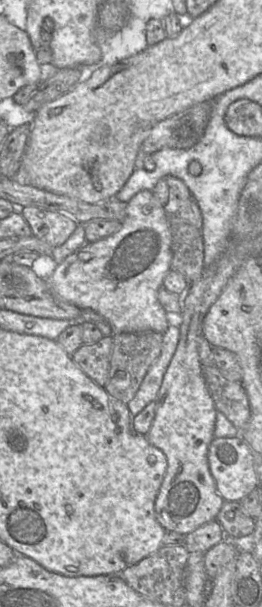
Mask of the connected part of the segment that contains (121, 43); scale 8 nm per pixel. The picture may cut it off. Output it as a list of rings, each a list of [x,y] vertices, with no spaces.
[[[131,16],[116,32],[97,25],[96,41],[102,53],[99,66],[114,65],[146,49],[146,24],[146,21]]]

